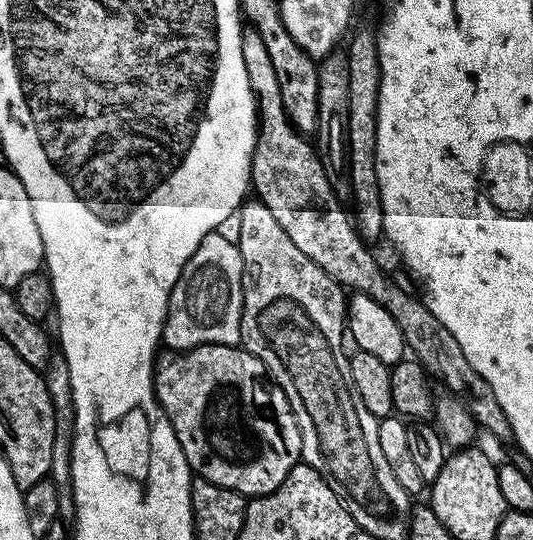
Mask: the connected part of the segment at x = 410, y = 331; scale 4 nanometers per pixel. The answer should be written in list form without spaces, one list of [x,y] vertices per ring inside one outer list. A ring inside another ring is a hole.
[[[252,27],[242,28],[241,46],[243,67],[247,67],[247,79],[257,99],[259,118],[251,163],[251,189],[256,200],[262,201],[267,211],[275,215],[279,227],[287,231],[291,243],[295,243],[295,247],[299,247],[299,251],[303,251],[311,263],[323,267],[323,271],[327,271],[333,281],[339,282],[342,289],[371,295],[375,303],[391,311],[395,323],[399,323],[399,331],[403,331],[408,352],[425,369],[426,374],[433,379],[438,377],[445,384],[444,388],[468,407],[473,420],[484,432],[486,429],[497,441],[512,442],[513,428],[507,415],[503,415],[503,407],[499,407],[499,399],[495,399],[495,391],[491,391],[487,379],[483,379],[483,375],[471,367],[455,335],[451,335],[451,331],[447,331],[447,327],[443,327],[443,323],[439,323],[439,319],[435,319],[435,315],[431,315],[431,311],[427,311],[425,304],[412,292],[409,294],[385,278],[380,263],[369,254],[370,246],[362,241],[350,216],[341,210],[342,202],[333,194],[314,146],[310,142],[308,145],[305,142],[308,140],[289,121],[279,91],[279,79],[259,31]]]

